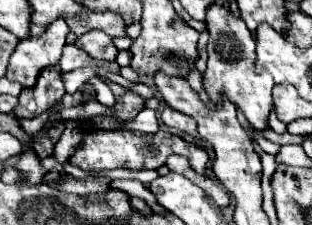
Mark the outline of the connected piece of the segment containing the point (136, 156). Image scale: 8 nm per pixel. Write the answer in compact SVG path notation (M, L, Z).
M94 130L94 132L86 132L80 146L76 148L74 156L70 158L70 164L86 170L86 172L100 172L100 170L112 170L112 168L130 168L130 170L158 170L160 166L166 164L166 158L170 154L180 154L186 156L192 164L192 168L198 174L206 172L206 164L208 164L208 152L204 148L200 148L198 144L186 142L180 136L174 136L170 132L156 132L156 134L148 134L148 136L140 136L136 132L130 130Z

